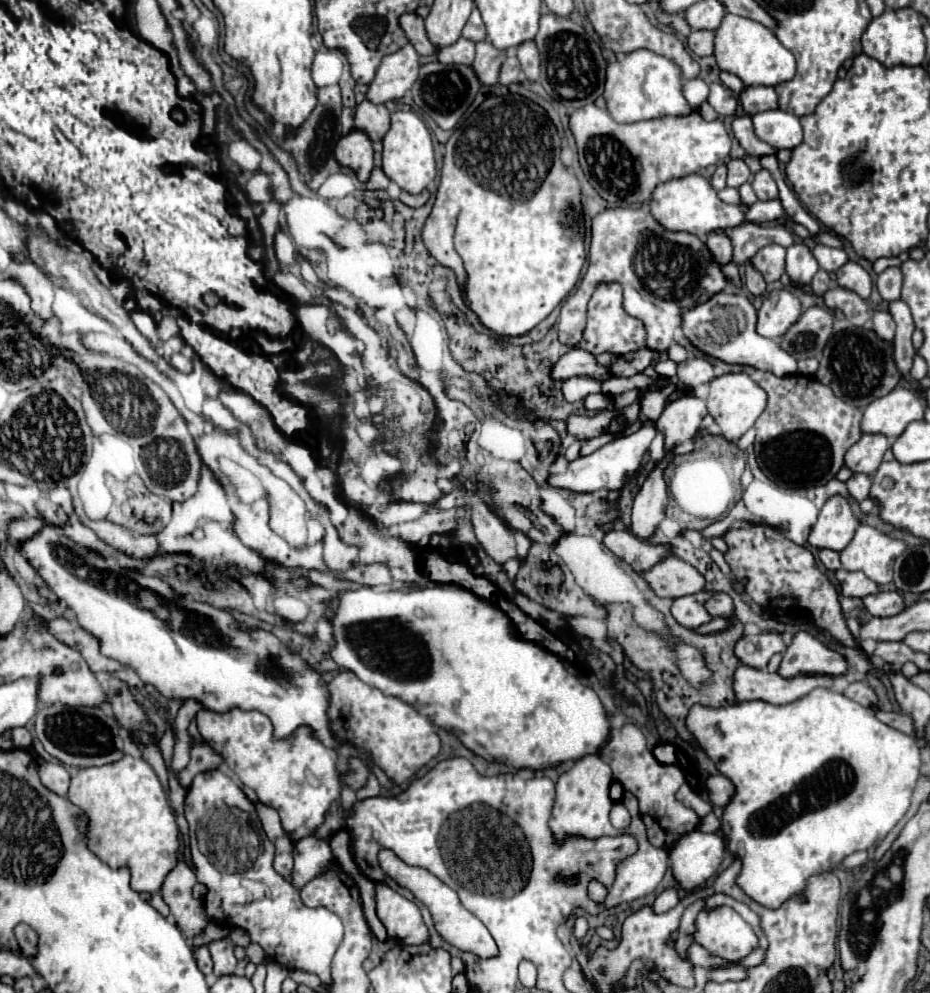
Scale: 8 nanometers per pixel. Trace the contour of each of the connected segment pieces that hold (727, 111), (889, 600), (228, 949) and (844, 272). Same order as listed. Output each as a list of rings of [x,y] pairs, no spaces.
[[[709,84],[711,86],[711,94],[709,94],[709,104],[721,114],[721,116],[735,116],[737,108],[739,108],[739,100],[737,96],[727,90],[723,84]]]
[[[899,592],[869,594],[867,598],[863,598],[863,604],[871,616],[881,616],[881,618],[889,618],[905,610],[905,604]]]
[[[217,940],[217,942],[209,944],[209,952],[211,952],[211,958],[215,962],[215,974],[217,976],[233,974],[235,972],[237,958],[233,954],[231,940]]]
[[[847,262],[843,268],[837,270],[837,284],[851,288],[865,300],[871,296],[871,288],[873,288],[873,280],[869,272],[857,262]]]

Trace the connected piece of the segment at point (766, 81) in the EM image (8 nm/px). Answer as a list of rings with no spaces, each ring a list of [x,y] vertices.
[[[729,12],[715,30],[715,58],[723,72],[739,76],[747,86],[777,86],[795,76],[795,56],[777,40],[773,30]]]

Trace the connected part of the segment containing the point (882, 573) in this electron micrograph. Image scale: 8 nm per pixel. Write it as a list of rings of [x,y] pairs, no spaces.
[[[859,524],[853,540],[841,550],[845,570],[861,570],[879,586],[893,580],[893,562],[903,554],[907,544],[891,538],[869,524]]]

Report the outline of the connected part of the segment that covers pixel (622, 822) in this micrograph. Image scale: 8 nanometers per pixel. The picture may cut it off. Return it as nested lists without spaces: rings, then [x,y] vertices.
[[[621,802],[615,804],[613,810],[611,810],[611,824],[619,830],[625,830],[627,824],[629,824],[629,812],[627,812],[625,806],[621,806]]]

